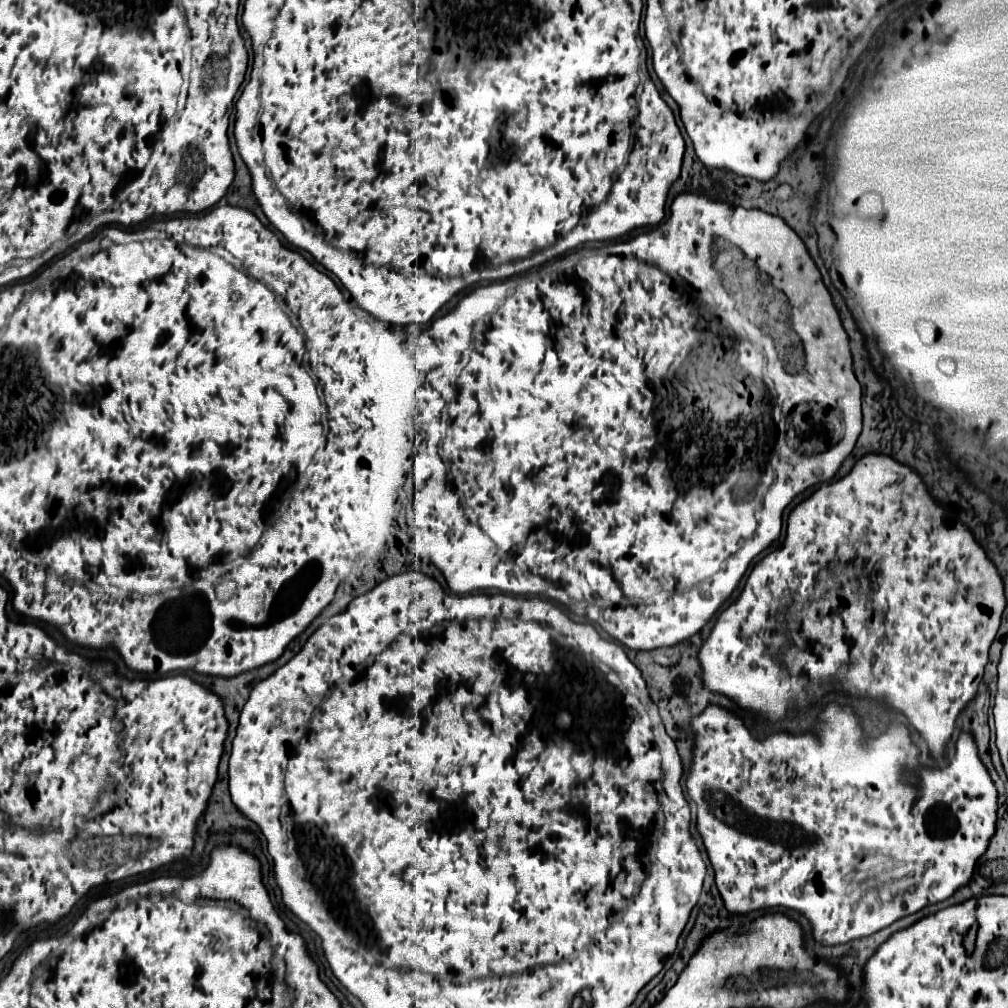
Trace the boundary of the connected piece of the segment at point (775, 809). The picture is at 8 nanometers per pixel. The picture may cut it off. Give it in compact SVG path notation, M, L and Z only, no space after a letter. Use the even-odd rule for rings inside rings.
M837 702L826 704L814 729L799 734L782 731L774 733L772 737L758 737L746 727L746 723L740 715L736 715L728 709L722 709L718 705L708 705L700 715L692 717L690 723L692 723L694 739L692 739L692 765L688 769L686 789L688 789L690 799L698 807L696 809L696 831L700 833L702 843L706 847L708 859L710 859L712 869L714 869L714 883L720 891L720 897L722 897L728 913L748 915L752 911L770 909L770 907L794 909L810 921L812 939L818 945L828 945L828 947L830 945L842 945L842 943L848 943L848 941L854 941L854 939L868 937L868 935L892 925L900 917L912 915L926 905L932 905L932 903L938 903L938 901L944 901L944 899L952 897L960 887L970 883L970 879L974 875L976 861L986 853L986 849L990 845L990 839L996 833L998 791L994 787L994 781L990 779L988 769L984 767L984 763L978 757L978 747L976 747L974 735L968 729L962 729L962 733L956 741L956 755L954 755L952 763L948 763L940 769L932 769L932 767L922 767L920 765L920 761L918 761L920 749L912 743L910 731L902 723L894 721L886 727L884 733L880 733L876 737L867 737L858 722L854 709L848 705L841 706ZM908 769L916 771L916 775L920 779L916 785L910 785L906 781L906 771ZM870 855L874 855L874 857L876 855L886 855L888 859L892 859L894 869L888 871L888 877L878 879L878 883L874 883L872 889L864 889L864 883L856 881L854 873L858 871L860 863L866 861Z

